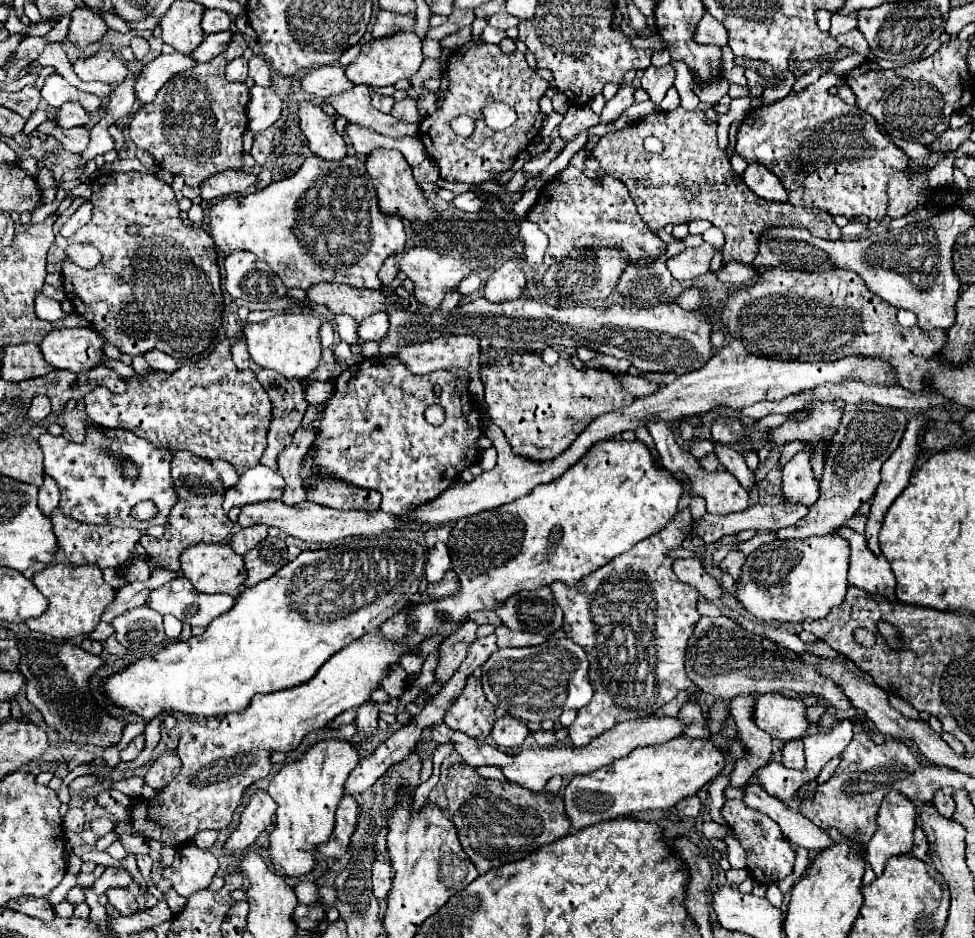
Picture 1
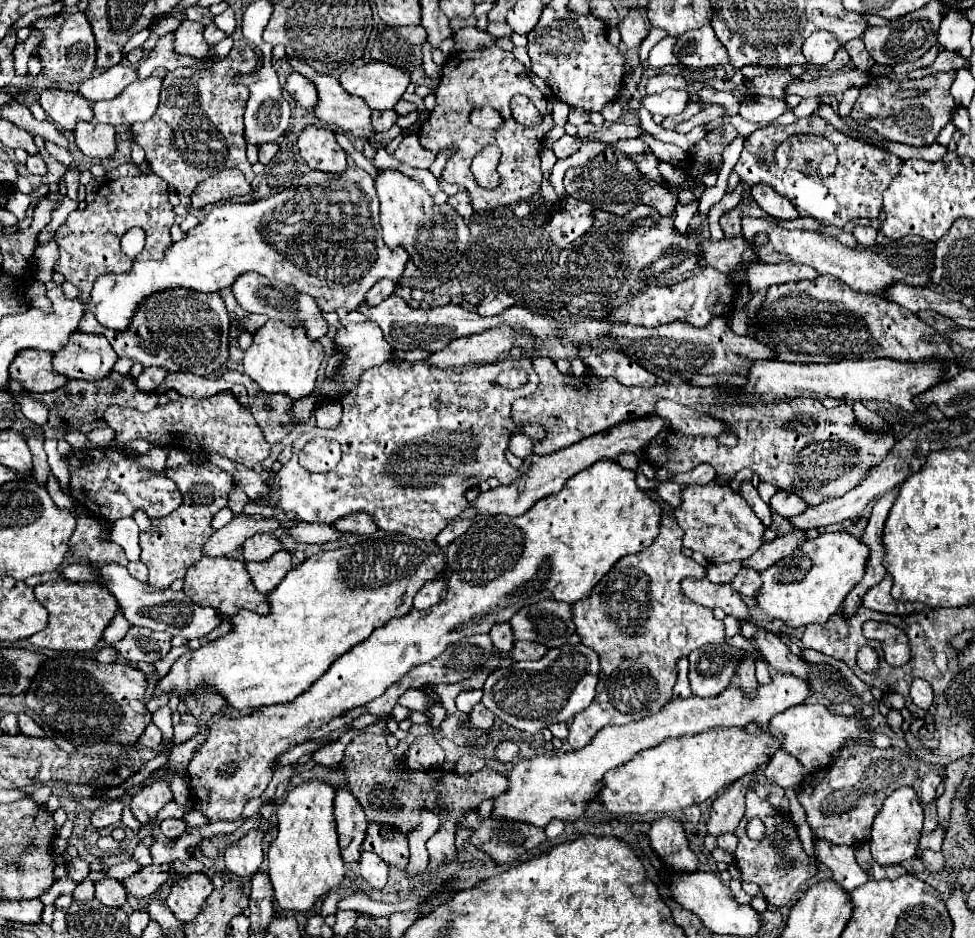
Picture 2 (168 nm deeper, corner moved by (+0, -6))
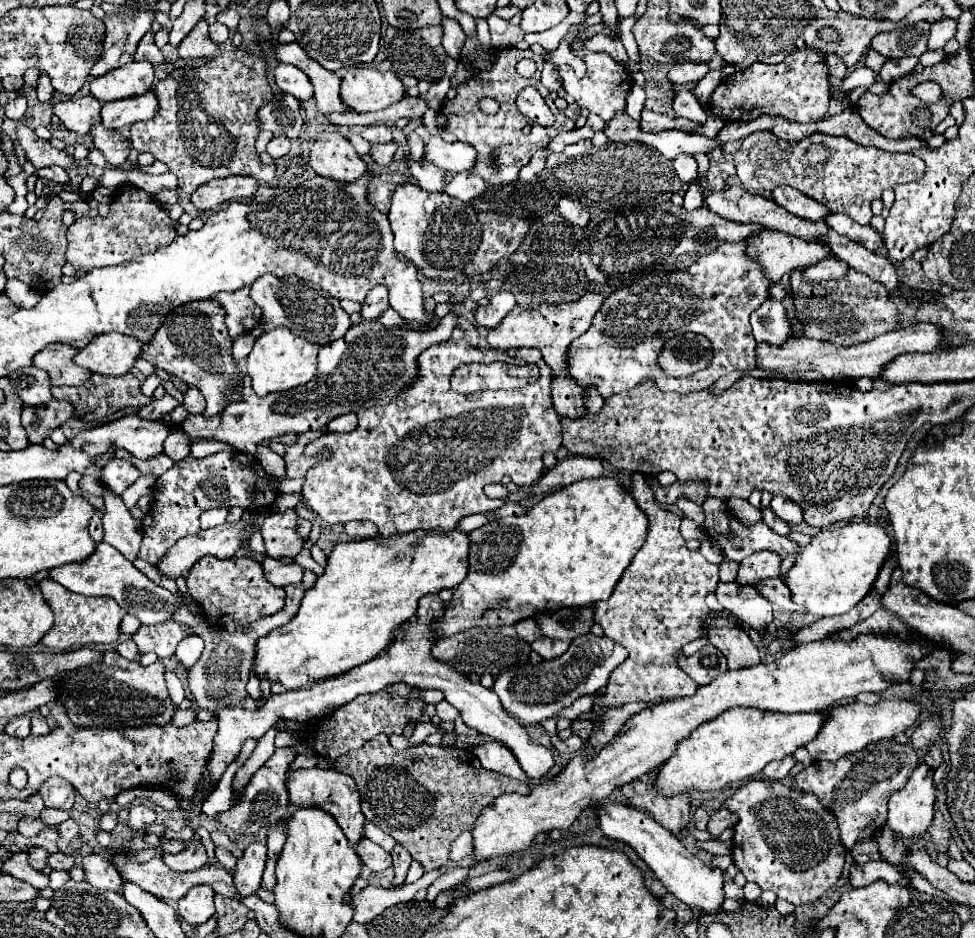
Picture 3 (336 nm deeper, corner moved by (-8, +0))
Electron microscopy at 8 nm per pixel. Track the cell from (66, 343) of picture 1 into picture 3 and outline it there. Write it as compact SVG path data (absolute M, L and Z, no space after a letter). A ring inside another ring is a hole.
M121 333L97 335L87 347L77 351L75 363L99 375L119 377L133 369L141 345L139 339Z

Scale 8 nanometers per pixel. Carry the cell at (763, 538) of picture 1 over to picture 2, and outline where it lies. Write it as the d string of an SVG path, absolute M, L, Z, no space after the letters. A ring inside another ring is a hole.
M742 561L709 565L707 579L711 583L731 583L741 568Z

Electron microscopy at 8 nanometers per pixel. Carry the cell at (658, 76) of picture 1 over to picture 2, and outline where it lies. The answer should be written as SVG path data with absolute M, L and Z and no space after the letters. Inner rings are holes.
M659 73L659 75L655 75L655 77L649 79L649 83L647 83L647 93L653 95L653 93L661 93L661 91L665 91L665 89L685 89L685 91L695 91L695 89L699 89L699 87L701 87L699 83L687 85L685 77L679 75L679 73L677 73L677 75L671 75L671 73Z

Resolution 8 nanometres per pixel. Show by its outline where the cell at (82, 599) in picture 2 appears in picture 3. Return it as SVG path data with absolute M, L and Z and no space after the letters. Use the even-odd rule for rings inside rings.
M49 577L39 581L39 587L43 593L43 599L49 603L49 607L55 613L55 623L53 623L51 631L47 635L43 635L43 639L41 639L43 645L47 645L51 649L59 649L59 651L71 651L71 649L81 649L81 647L87 647L93 643L109 645L119 639L119 623L127 611L123 611L115 603L115 599L75 595L73 591L67 591L63 585L55 583Z

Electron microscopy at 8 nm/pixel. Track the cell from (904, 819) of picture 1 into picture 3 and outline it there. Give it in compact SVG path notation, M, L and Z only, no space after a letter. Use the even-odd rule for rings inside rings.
M919 763L907 785L889 799L887 827L901 839L921 839L933 821L933 771Z

